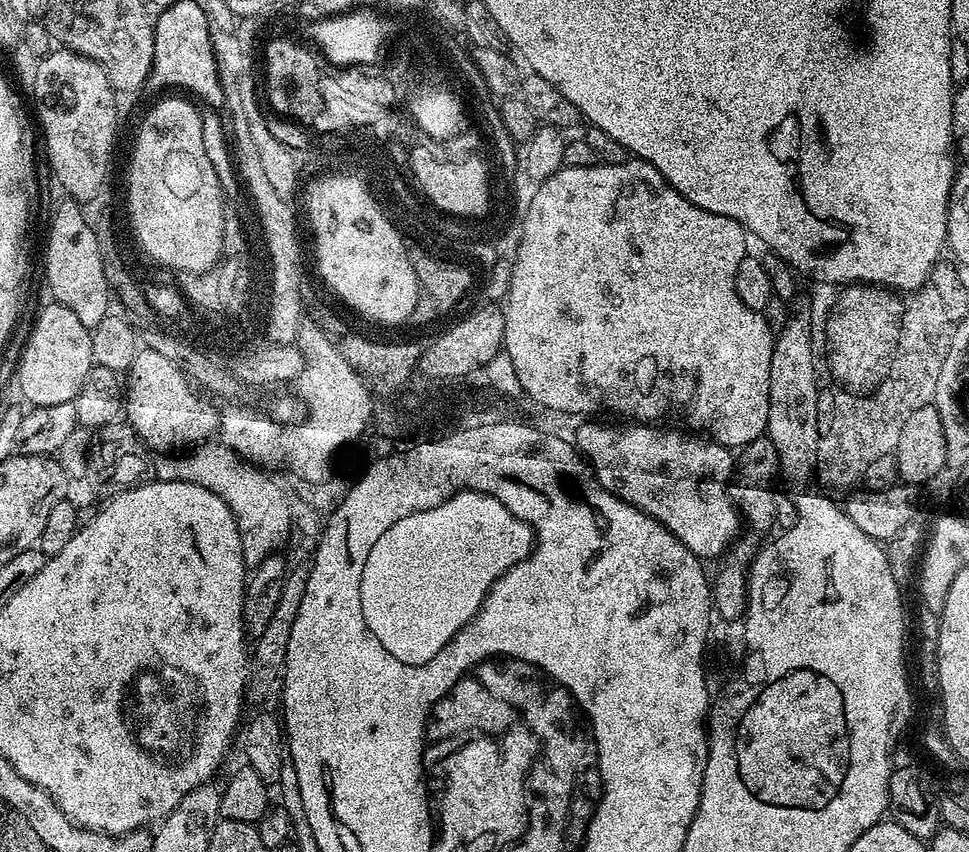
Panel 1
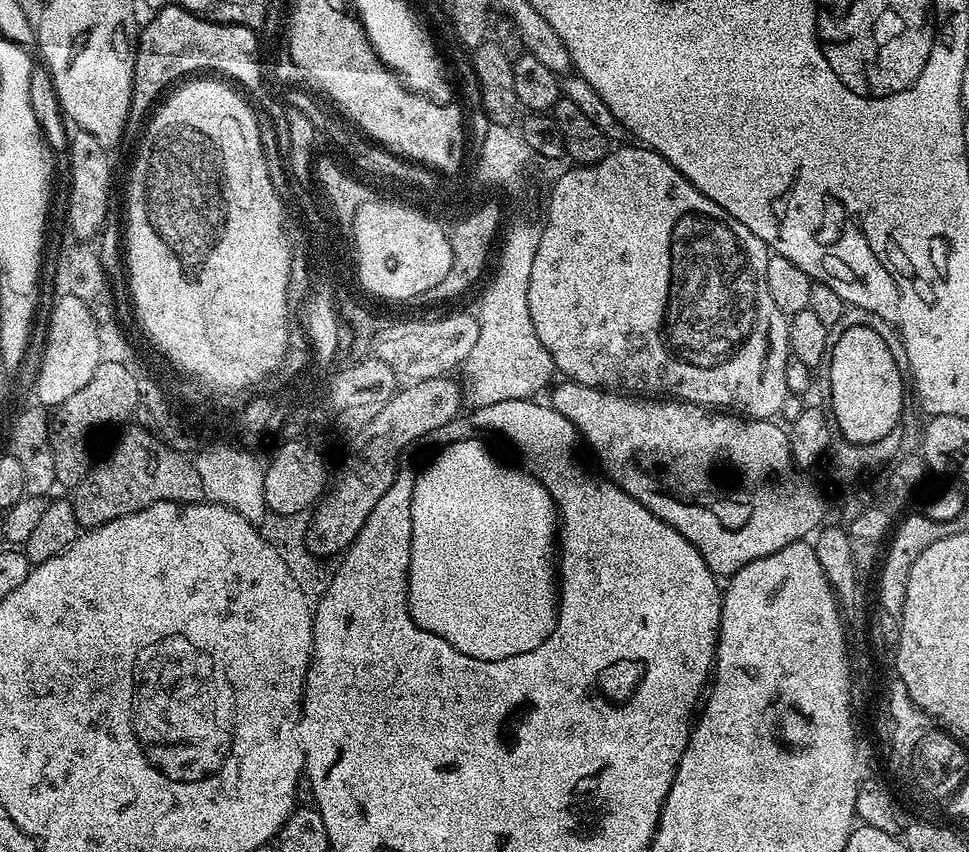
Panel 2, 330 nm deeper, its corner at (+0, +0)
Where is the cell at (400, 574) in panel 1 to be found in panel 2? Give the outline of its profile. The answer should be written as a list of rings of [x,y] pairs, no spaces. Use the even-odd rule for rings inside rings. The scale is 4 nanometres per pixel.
[[[456,440],[448,444],[436,456],[436,461],[421,476],[415,477],[412,485],[412,550],[408,571],[408,609],[414,622],[422,630],[438,634],[450,646],[468,657],[479,661],[501,661],[530,653],[542,646],[556,628],[558,611],[558,509],[556,501],[531,472],[523,467],[511,468],[495,460],[476,440]]]

